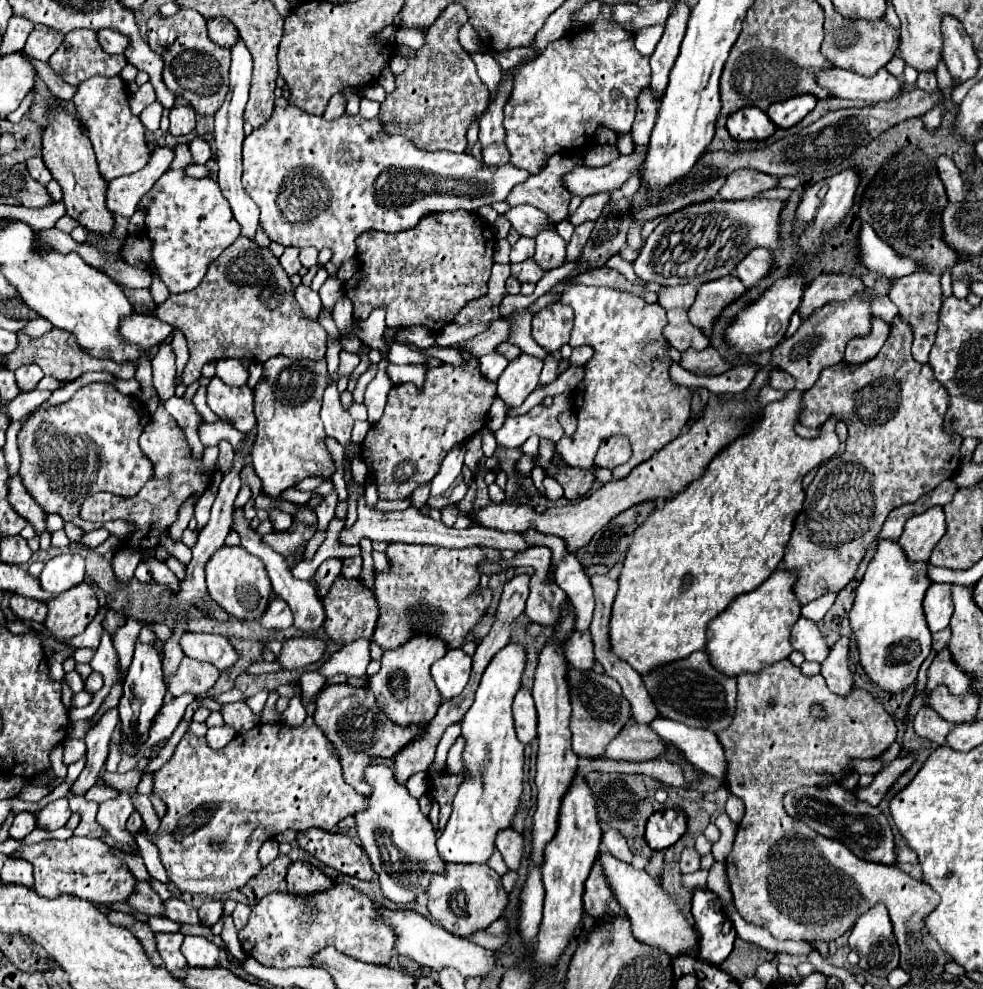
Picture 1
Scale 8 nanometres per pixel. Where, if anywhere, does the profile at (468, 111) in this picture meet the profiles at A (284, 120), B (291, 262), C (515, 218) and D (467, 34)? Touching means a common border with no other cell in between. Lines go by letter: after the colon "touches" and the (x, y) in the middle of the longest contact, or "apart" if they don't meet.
A: touches (413, 142)
B: apart
C: apart
D: touches (459, 41)

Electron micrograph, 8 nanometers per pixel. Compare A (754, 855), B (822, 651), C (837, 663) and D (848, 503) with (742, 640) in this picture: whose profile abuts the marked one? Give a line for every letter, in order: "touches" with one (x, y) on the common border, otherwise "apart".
A: touches (761, 669)
B: touches (790, 634)
C: apart
D: touches (795, 583)

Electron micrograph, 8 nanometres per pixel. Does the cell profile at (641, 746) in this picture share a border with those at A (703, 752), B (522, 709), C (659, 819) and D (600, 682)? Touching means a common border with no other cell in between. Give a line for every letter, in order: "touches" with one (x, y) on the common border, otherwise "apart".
A: touches (658, 735)
B: apart
C: apart
D: touches (615, 738)

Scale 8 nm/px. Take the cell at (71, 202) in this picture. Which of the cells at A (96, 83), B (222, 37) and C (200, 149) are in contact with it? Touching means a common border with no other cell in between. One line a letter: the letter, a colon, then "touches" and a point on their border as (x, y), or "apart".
A: touches (95, 159)
B: apart
C: apart

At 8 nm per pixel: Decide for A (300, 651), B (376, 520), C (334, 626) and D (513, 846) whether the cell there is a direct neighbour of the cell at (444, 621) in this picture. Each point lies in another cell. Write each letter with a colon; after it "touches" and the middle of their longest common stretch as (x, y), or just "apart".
A: apart
B: touches (434, 545)
C: touches (377, 613)
D: apart

